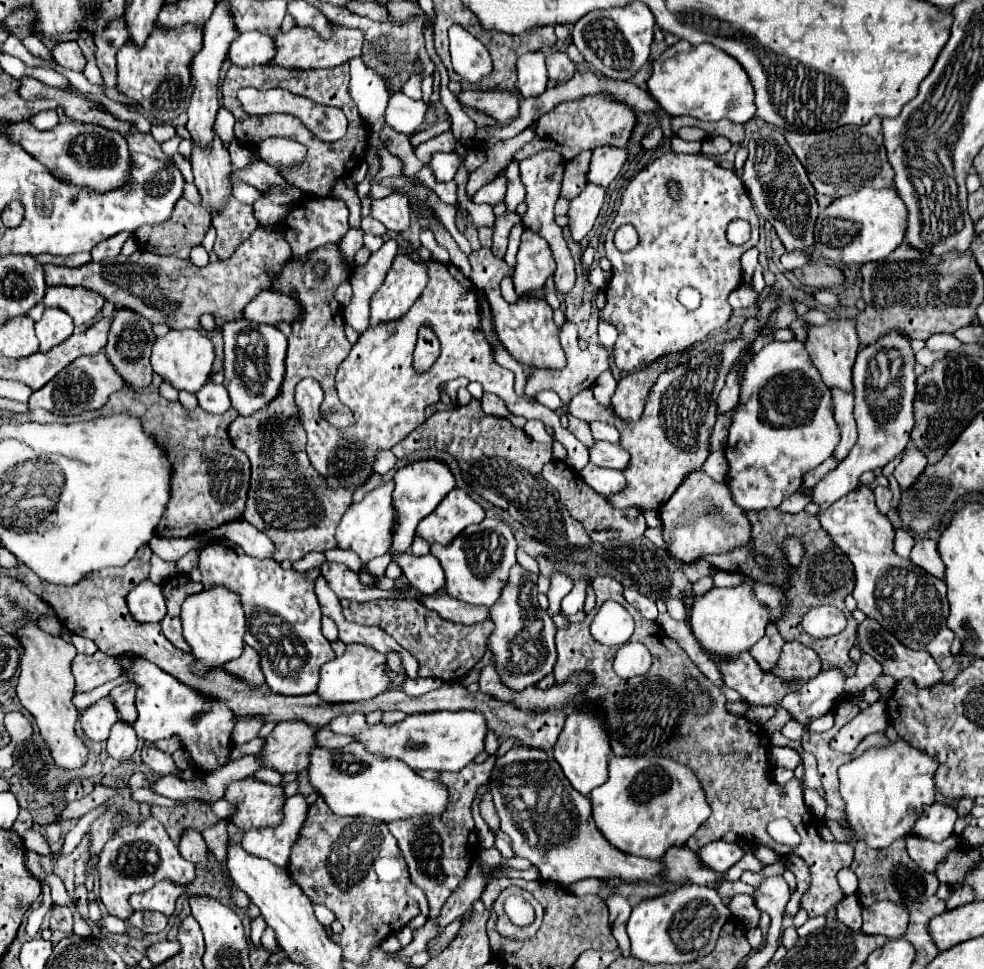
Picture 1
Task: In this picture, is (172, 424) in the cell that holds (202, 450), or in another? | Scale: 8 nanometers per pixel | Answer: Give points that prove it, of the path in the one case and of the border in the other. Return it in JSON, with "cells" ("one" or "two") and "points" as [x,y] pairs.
{"cells":"one","points":[[184,440]]}

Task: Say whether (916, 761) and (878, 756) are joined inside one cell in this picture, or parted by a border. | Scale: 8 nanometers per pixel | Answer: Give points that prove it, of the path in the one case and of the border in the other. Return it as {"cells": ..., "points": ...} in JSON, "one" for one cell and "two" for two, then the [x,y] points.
{"cells":"one","points":[[897,759]]}

